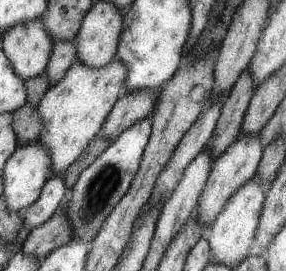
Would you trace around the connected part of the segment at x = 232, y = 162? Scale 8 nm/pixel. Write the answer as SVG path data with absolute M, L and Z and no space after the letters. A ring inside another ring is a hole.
M241 133L236 142L220 157L215 159L212 172L207 180L205 189L200 197L198 211L200 221L211 227L225 206L233 199L233 196L248 182L255 179L258 167L264 157L264 144L259 136Z

